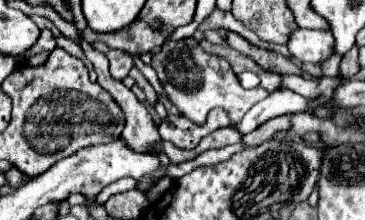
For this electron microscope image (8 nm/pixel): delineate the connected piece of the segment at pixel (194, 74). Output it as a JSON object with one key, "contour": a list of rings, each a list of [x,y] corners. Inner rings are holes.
{"contour":[[[183,38],[183,40],[169,40],[161,46],[161,50],[157,54],[153,54],[151,58],[151,68],[157,72],[167,98],[179,108],[179,112],[191,120],[195,120],[197,124],[203,124],[209,110],[213,108],[223,108],[229,116],[231,122],[241,120],[243,114],[255,106],[259,100],[263,100],[265,96],[269,96],[269,92],[261,86],[245,90],[237,76],[233,74],[229,62],[221,56],[209,58],[211,54],[205,54],[199,44],[195,42],[195,38]]]}

